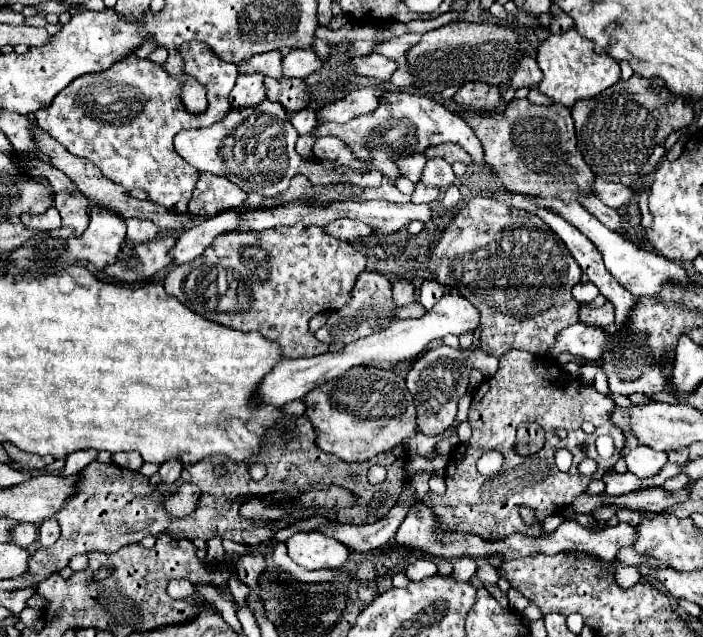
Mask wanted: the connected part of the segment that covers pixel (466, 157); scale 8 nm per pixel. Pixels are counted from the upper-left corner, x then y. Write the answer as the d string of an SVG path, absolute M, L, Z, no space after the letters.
M440 144L440 146L430 146L428 150L424 150L424 156L426 158L436 158L436 156L440 156L440 158L444 158L446 162L464 162L464 164L470 164L470 154L468 152L464 152L464 148L460 148L460 146L456 146L456 144Z

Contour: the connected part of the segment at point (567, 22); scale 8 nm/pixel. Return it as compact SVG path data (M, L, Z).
M552 6L552 8L550 8L550 12L554 14L554 20L552 20L552 24L548 26L548 30L550 30L552 34L564 34L564 32L568 32L568 30L574 26L572 18L570 18L568 14L564 14L560 8Z

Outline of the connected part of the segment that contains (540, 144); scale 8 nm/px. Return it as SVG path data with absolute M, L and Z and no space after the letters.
M514 98L496 114L468 114L466 122L482 142L484 160L504 188L562 202L578 202L582 196L596 196L596 176L576 146L574 122L570 110L564 110L564 106L536 106L528 100Z

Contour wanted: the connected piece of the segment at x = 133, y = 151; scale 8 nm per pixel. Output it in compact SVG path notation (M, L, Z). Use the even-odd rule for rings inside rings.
M188 42L180 48L180 56L184 60L184 74L190 78L196 78L206 90L208 96L208 108L200 114L192 114L186 110L186 106L180 100L180 80L170 76L164 66L152 62L150 58L138 58L134 52L126 54L122 60L118 60L114 66L110 66L104 72L96 74L84 74L76 78L72 84L68 84L50 104L50 108L44 108L38 112L36 124L50 134L56 142L60 142L64 148L68 148L72 154L82 156L90 162L94 162L102 174L120 184L124 190L146 190L148 198L156 202L158 206L164 206L166 210L184 214L188 200L192 198L192 190L198 178L198 170L190 166L184 158L178 156L174 150L174 136L184 128L204 128L220 122L230 112L230 100L228 94L238 78L236 64L220 62L216 54L204 44L204 42Z

